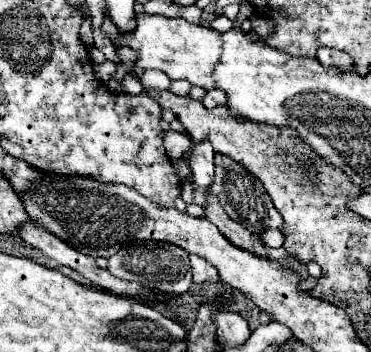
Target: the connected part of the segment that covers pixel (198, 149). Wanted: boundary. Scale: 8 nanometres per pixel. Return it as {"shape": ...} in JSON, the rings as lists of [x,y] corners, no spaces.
{"shape":[[[195,143],[193,149],[189,151],[187,161],[189,167],[193,171],[193,183],[199,189],[209,189],[213,185],[213,177],[215,177],[215,169],[213,169],[213,147],[211,143]]]}

